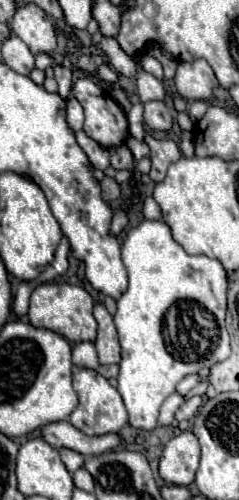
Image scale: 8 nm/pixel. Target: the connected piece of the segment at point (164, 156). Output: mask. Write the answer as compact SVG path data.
M150 138L148 146L150 146L150 158L152 158L152 170L150 170L148 176L154 182L162 182L166 178L168 166L172 162L176 162L182 156L182 152L176 146L176 142L172 142L172 140L154 140L154 138Z

